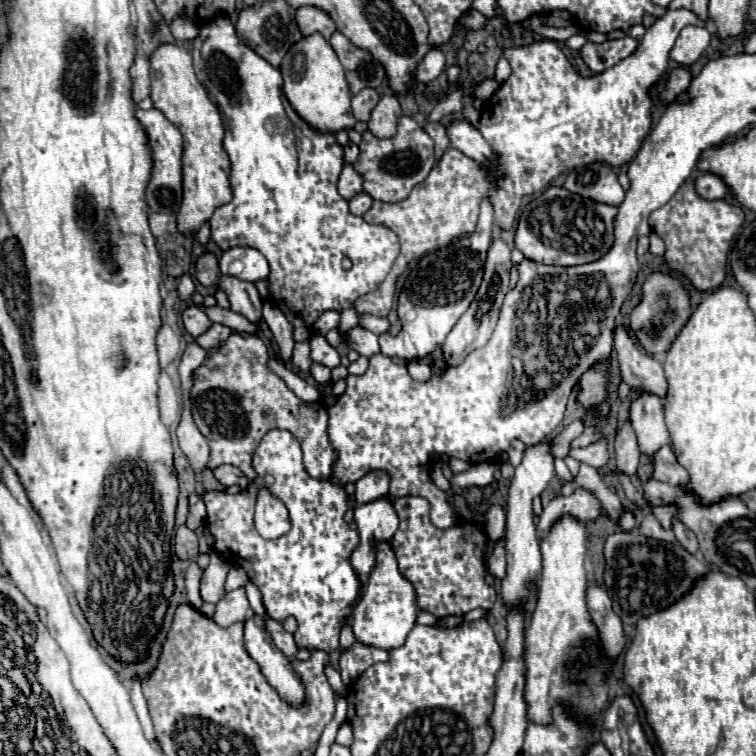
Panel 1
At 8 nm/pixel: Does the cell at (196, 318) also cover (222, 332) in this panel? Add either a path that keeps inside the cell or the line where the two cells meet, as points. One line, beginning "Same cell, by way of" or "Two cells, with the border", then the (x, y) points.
Two cells, with the border (194, 340), (197, 336), (200, 336), (201, 334), (204, 334), (207, 330), (209, 330), (209, 328), (211, 328), (211, 326), (214, 323)

